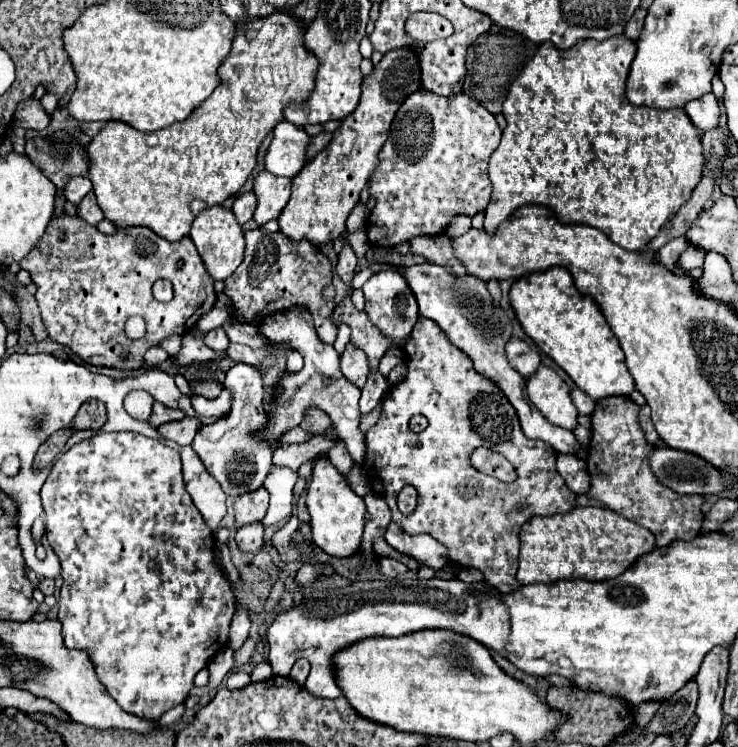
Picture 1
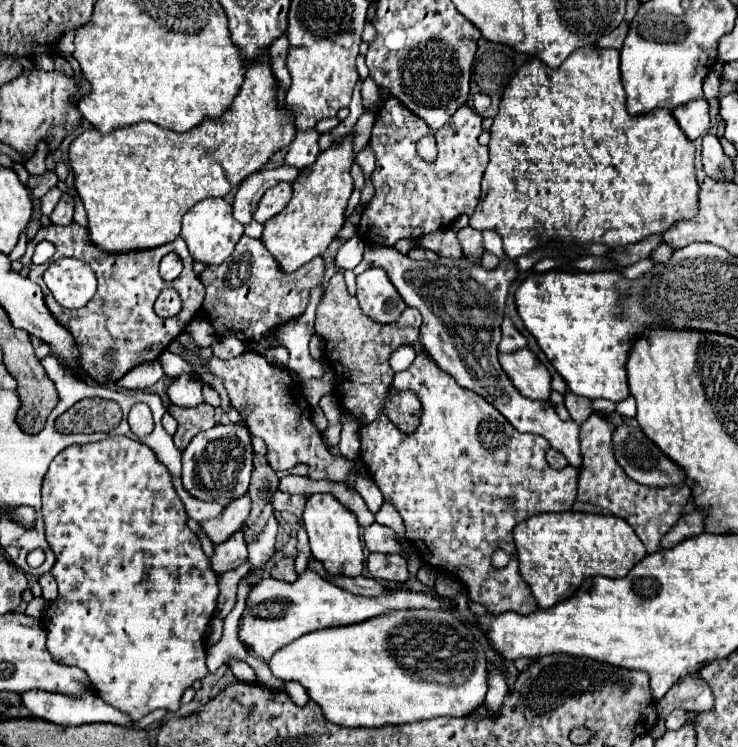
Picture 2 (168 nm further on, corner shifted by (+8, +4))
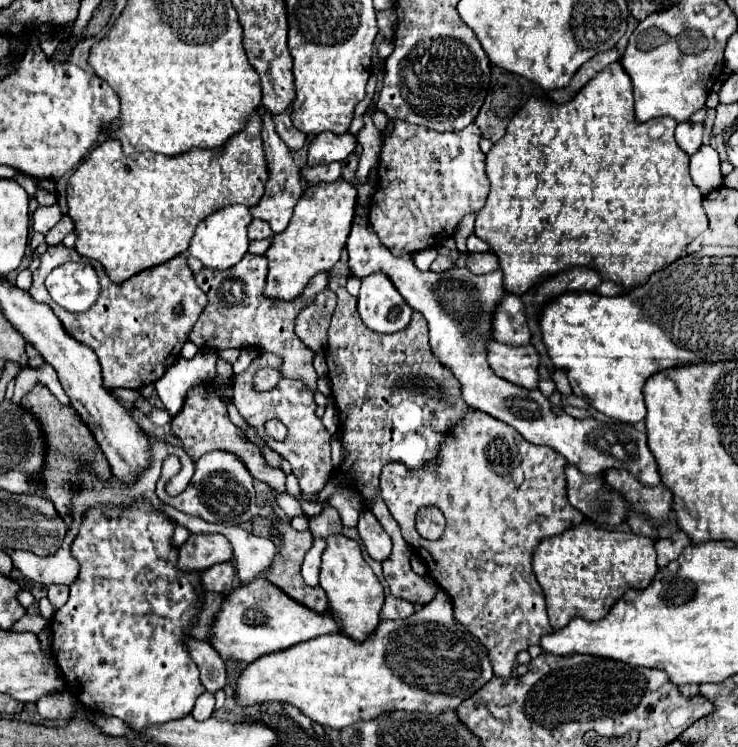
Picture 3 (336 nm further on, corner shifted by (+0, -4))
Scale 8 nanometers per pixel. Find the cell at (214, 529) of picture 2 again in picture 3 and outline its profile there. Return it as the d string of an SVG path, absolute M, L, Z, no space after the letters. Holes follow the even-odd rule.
M191 534L181 546L177 556L177 568L181 572L203 572L213 564L227 562L231 558L231 544L221 534Z

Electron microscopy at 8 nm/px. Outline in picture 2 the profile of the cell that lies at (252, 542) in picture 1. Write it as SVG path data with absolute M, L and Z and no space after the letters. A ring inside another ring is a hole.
M245 528L235 532L229 540L215 546L215 556L211 558L215 574L223 574L227 570L237 568L247 560L247 540L245 540Z

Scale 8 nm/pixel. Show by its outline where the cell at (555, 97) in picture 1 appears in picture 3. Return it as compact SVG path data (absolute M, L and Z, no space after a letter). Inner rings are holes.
M609 64L605 70L601 70L585 88L581 88L575 96L575 100L557 106L553 102L543 102L537 98L531 98L509 122L507 134L493 144L489 154L485 156L485 172L491 184L491 192L487 196L487 204L477 212L475 220L475 230L473 234L481 240L489 242L489 252L493 252L499 260L499 268L503 272L505 280L505 290L511 294L525 294L531 290L539 278L543 276L555 276L559 272L565 272L573 266L591 266L593 270L601 272L603 280L611 280L615 284L621 284L623 290L633 290L641 284L647 282L647 278L675 262L677 258L683 256L687 244L691 244L705 228L707 228L707 216L701 206L701 192L699 188L689 180L689 156L677 148L677 142L673 138L677 122L669 117L655 118L645 124L637 124L633 120L633 92L631 92L631 80L623 72L621 64Z

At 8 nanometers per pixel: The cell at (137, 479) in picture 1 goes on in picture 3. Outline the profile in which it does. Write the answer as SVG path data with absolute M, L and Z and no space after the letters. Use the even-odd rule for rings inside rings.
M137 500L133 504L133 508L129 510L91 510L89 514L83 516L83 526L79 530L79 536L75 538L73 546L71 546L71 552L73 556L77 558L79 566L81 566L81 572L79 572L79 578L71 584L71 596L67 600L65 606L61 606L57 610L57 614L53 616L51 620L51 634L53 634L53 660L55 664L59 666L63 678L65 678L65 684L69 688L69 692L89 710L93 712L101 712L101 714L107 714L107 716L115 716L115 718L121 718L125 724L129 724L133 730L141 730L141 728L147 728L149 724L163 724L163 722L171 722L171 720L179 720L183 718L185 714L191 714L193 710L193 704L197 700L197 696L201 692L205 692L201 680L199 680L199 668L197 664L191 660L189 656L189 650L183 642L183 638L187 636L185 632L191 628L193 620L195 620L195 614L197 614L197 606L201 604L199 602L199 596L197 592L201 592L201 584L199 584L199 574L197 572L181 572L175 568L175 562L177 562L177 550L171 548L169 540L173 536L173 530L175 530L175 524L163 516L161 512L155 512L149 502L145 500Z

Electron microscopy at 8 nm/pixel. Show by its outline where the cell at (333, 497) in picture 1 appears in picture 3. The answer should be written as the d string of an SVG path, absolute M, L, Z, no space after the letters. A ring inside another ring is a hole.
M343 534L327 538L319 584L327 594L329 612L335 616L339 630L355 642L365 642L365 638L369 638L381 622L381 606L385 600L385 592L371 566L363 560L357 542L349 540Z

